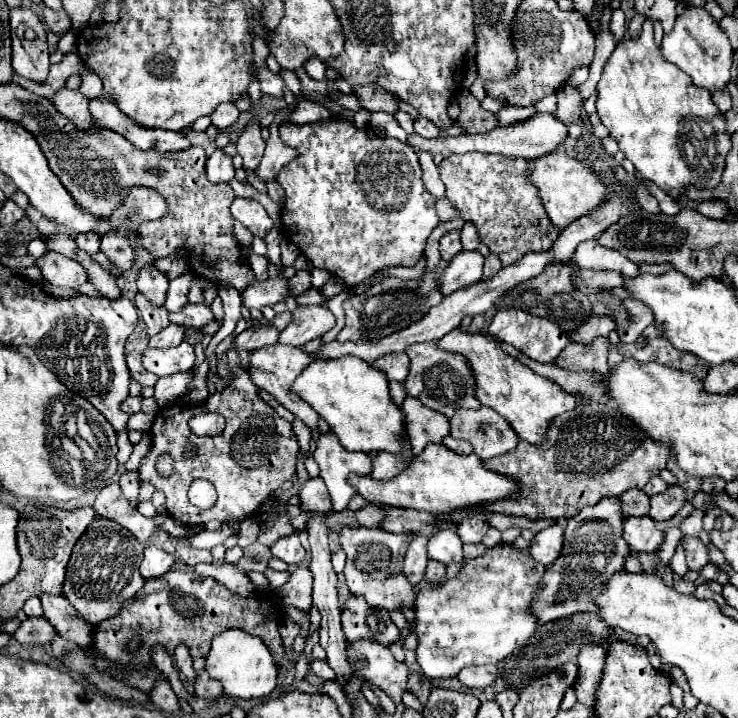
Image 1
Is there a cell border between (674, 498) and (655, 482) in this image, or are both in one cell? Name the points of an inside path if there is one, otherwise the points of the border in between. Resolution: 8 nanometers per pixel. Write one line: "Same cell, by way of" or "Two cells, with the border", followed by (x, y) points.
Two cells, with the border (650, 498), (652, 498), (654, 495), (662, 494), (669, 486)

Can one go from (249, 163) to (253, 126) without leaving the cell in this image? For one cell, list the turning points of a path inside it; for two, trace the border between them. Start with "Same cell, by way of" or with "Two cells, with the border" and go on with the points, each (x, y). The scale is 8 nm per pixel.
Same cell, by way of (244, 145)

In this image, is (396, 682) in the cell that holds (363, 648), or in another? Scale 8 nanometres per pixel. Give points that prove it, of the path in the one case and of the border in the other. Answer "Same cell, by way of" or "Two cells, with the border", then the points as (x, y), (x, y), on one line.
Same cell, by way of (378, 666)

